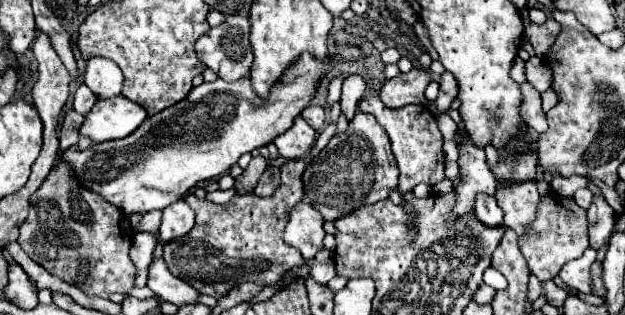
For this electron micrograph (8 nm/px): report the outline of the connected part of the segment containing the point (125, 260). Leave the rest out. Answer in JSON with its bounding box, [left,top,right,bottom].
[19,164,135,298]

